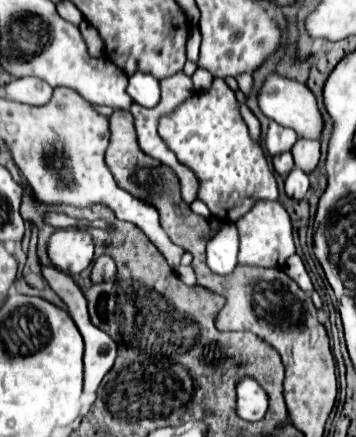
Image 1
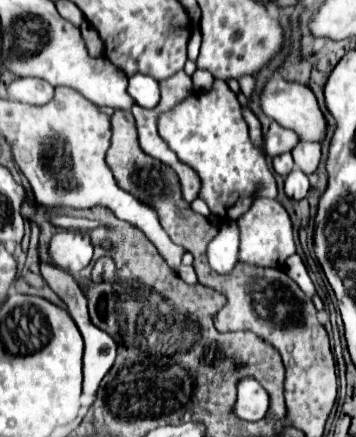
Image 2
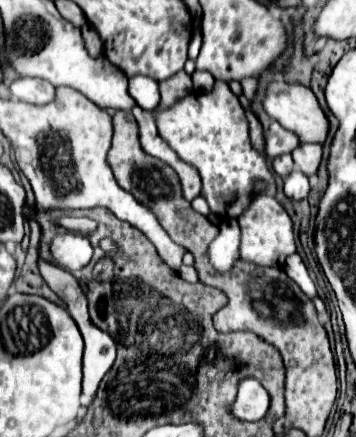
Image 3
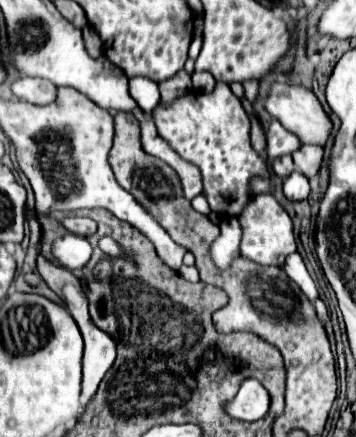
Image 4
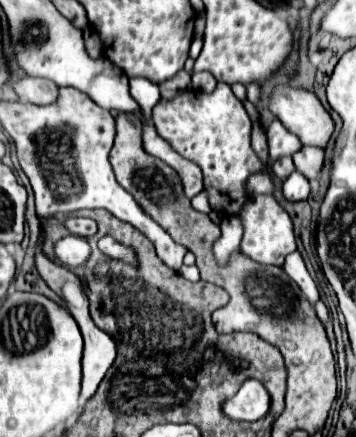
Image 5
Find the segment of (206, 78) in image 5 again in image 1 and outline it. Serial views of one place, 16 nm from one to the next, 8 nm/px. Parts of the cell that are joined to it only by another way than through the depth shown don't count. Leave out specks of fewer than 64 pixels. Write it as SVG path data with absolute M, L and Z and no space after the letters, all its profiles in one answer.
M198 68L198 70L194 72L192 80L194 80L194 90L196 90L196 92L200 92L200 90L204 90L204 92L206 92L206 90L210 88L210 84L212 84L214 76L212 76L208 70L204 70L204 68Z

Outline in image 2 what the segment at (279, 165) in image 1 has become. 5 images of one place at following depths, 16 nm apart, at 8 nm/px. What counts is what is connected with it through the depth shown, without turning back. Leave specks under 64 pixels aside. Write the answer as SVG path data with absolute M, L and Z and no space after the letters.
M280 154L280 156L276 156L276 158L272 158L272 166L274 166L274 170L280 174L280 176L286 176L286 174L290 174L292 172L292 168L294 168L294 160L292 160L292 154Z

